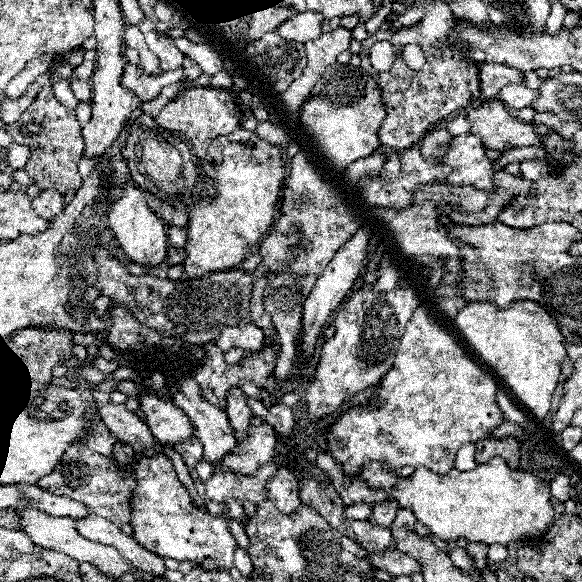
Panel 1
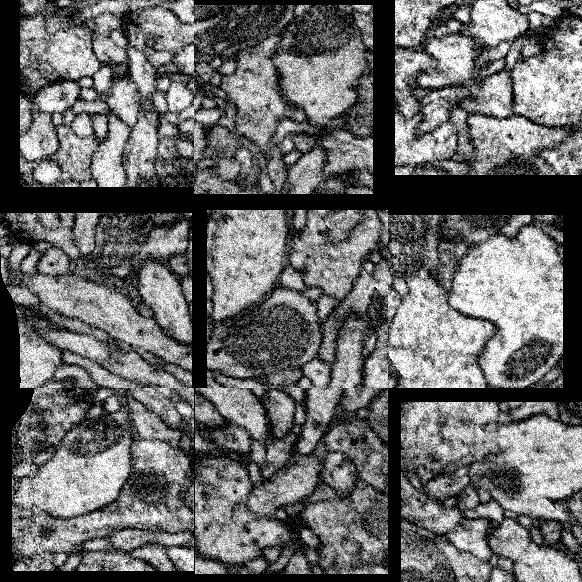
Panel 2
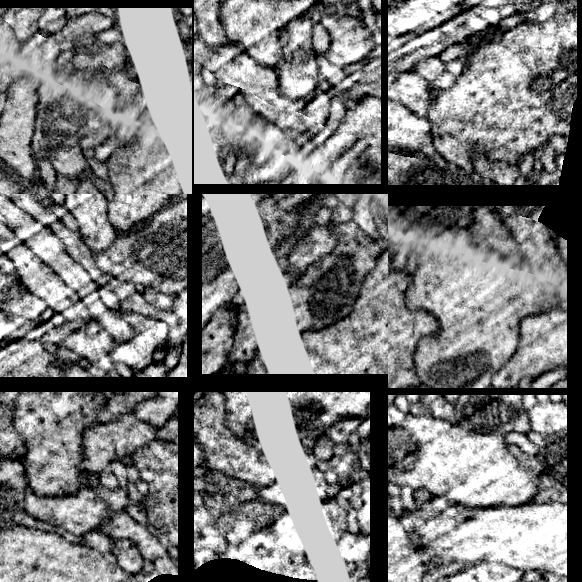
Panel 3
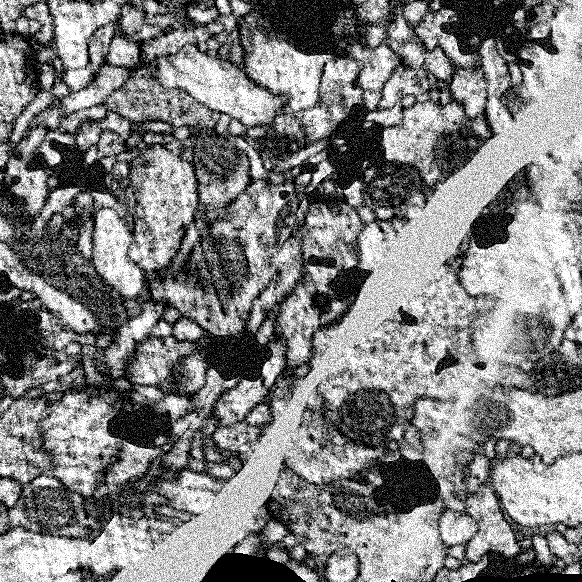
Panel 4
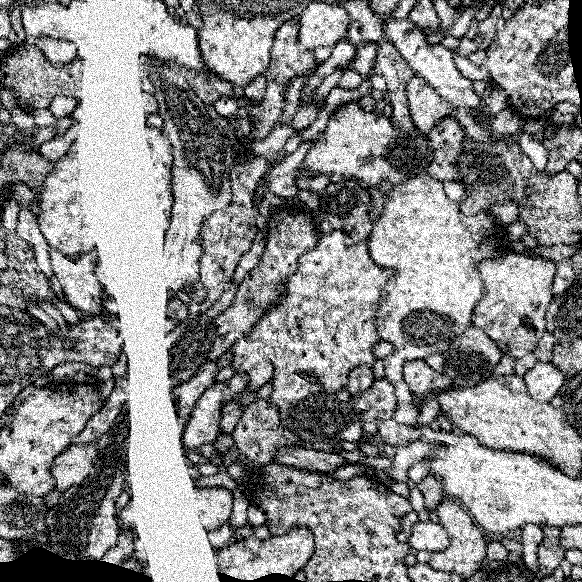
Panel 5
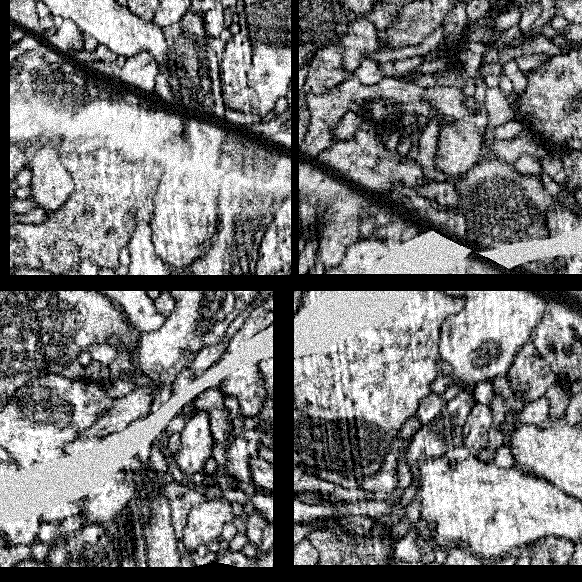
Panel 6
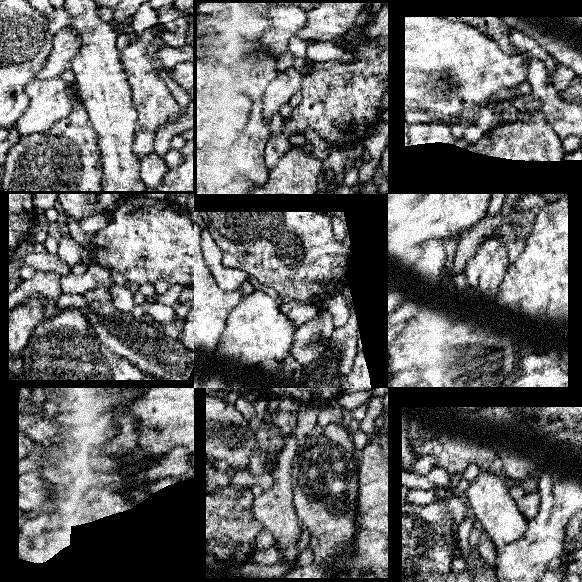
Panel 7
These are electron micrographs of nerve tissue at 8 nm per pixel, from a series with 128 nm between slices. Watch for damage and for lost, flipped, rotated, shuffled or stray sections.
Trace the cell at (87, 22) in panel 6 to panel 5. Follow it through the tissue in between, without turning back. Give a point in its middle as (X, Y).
(151, 28)

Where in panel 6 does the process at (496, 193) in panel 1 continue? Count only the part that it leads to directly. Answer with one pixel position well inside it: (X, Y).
(461, 142)

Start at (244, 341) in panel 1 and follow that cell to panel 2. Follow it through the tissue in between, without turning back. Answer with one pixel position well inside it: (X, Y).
(283, 378)

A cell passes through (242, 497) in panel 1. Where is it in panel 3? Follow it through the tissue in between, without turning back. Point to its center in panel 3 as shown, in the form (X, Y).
(103, 444)

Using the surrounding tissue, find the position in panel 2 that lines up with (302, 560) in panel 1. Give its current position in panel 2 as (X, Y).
(380, 539)

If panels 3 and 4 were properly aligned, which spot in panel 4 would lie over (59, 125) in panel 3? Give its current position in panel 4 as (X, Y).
(80, 138)

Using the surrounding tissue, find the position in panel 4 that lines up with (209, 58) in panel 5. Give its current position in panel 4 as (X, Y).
(240, 90)

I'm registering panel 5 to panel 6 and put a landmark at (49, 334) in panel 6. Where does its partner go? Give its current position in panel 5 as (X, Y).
(20, 348)

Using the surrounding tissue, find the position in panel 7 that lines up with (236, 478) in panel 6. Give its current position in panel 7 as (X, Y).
(31, 443)

